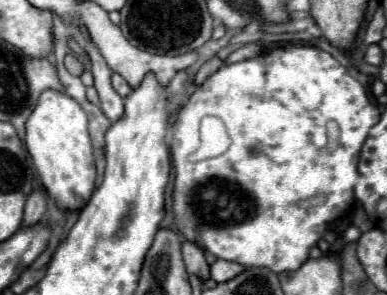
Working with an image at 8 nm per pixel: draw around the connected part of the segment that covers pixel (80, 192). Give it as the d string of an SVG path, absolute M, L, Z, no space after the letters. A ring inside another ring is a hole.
M45 90L27 120L25 146L49 198L53 198L63 212L79 212L91 198L97 178L91 138L87 130L87 114L83 108L63 92Z

